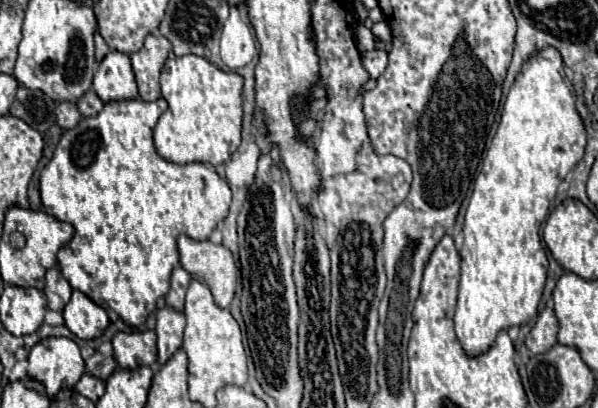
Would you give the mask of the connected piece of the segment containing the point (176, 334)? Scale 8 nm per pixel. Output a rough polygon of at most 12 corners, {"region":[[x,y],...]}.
{"region":[[156,311],[158,363],[182,347],[184,313]]}

